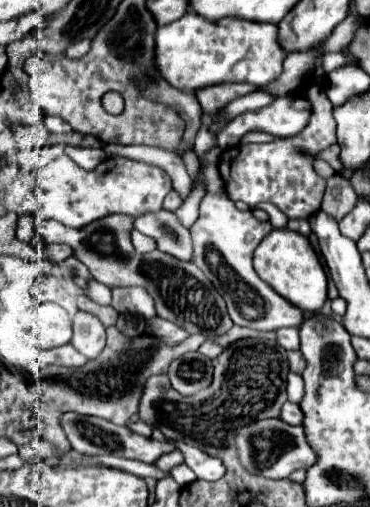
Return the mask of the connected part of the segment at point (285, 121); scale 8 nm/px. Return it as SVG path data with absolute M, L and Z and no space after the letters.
M294 96L278 97L271 106L265 106L255 112L245 112L219 134L221 150L233 148L239 144L241 136L249 130L269 132L273 136L295 136L309 124L311 106L305 98Z

